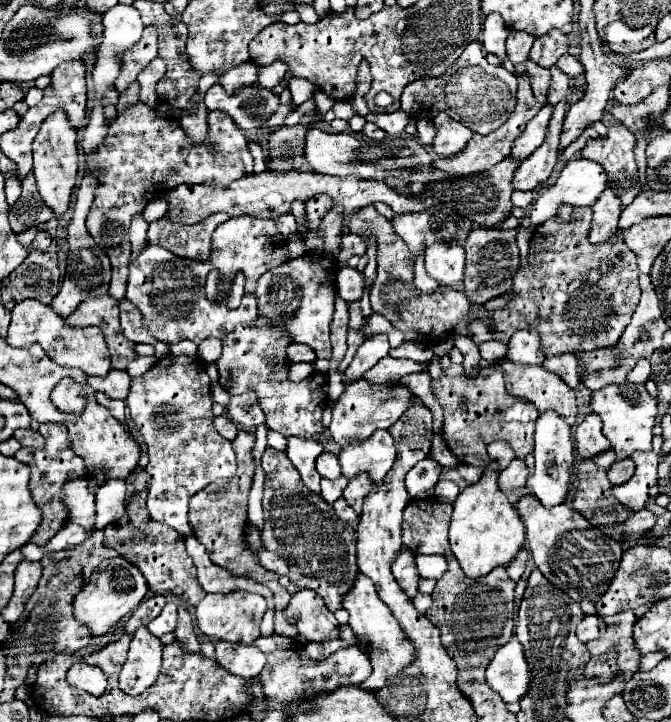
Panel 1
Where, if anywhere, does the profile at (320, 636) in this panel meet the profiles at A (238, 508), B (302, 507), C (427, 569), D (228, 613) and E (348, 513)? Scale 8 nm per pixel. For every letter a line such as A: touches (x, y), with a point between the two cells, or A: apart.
A: touches (285, 607)
B: touches (318, 596)
C: apart
D: apart
E: apart

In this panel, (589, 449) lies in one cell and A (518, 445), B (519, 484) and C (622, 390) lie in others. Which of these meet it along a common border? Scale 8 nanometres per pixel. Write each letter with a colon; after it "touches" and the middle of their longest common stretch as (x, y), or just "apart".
A: apart
B: apart
C: touches (602, 427)

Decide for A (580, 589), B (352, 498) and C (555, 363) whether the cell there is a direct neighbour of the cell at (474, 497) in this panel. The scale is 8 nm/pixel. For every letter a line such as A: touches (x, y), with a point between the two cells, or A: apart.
A: touches (522, 522)
B: apart
C: apart

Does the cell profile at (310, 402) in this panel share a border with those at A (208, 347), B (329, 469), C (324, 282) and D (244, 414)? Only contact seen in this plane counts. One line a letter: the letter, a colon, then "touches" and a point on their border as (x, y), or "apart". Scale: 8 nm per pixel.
A: touches (221, 352)
B: apart
C: touches (277, 327)
D: touches (256, 400)

